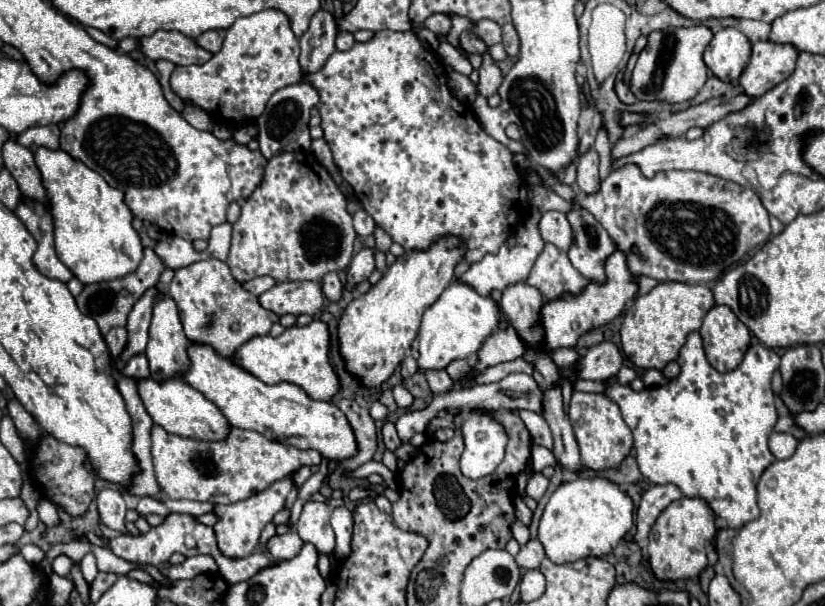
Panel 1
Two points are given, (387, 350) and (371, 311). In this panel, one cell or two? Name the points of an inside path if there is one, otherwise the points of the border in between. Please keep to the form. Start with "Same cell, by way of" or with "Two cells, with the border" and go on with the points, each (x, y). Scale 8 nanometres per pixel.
Same cell, by way of (383, 341)

